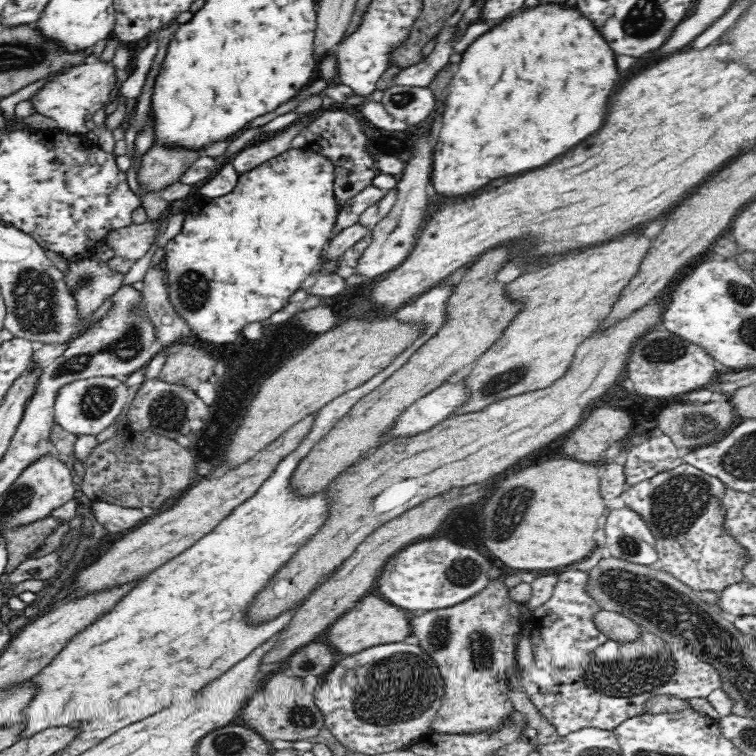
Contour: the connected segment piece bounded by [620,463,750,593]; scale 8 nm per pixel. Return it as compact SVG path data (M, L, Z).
M680 463L652 478L633 484L621 494L625 506L637 512L654 535L663 570L696 592L721 593L727 586L745 580L742 566L750 555L724 527L726 508L722 498L726 485L698 468Z

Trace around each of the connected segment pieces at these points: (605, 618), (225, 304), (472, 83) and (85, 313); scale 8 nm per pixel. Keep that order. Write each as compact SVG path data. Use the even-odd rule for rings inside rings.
M602 609L598 610L598 614L594 614L594 623L608 639L619 643L638 640L644 629L619 612Z
M290 148L286 152L282 152L280 156L274 156L272 160L264 162L260 168L250 169L250 172L246 172L246 174L239 174L238 188L234 188L234 192L230 192L228 196L224 195L216 200L210 200L204 195L194 196L194 204L187 212L182 231L166 244L162 267L165 269L170 302L177 315L182 320L186 320L192 334L198 340L208 342L208 344L234 344L238 338L242 338L242 328L246 324L268 320L272 314L282 310L282 304L312 278L312 272L318 270L321 264L320 256L322 256L326 244L333 237L333 229L338 217L339 205L334 198L334 171L334 165L325 156L304 148Z
M544 4L544 6L532 8L532 10L524 10L518 16L508 18L500 26L492 28L490 32L485 32L480 35L478 40L474 40L462 53L460 68L456 74L453 74L452 82L449 82L450 94L446 96L446 108L442 114L442 130L438 136L436 150L434 150L434 164L432 164L431 169L431 180L433 180L436 192L440 196L446 196L446 198L468 196L474 190L480 190L482 186L490 184L496 178L516 174L516 172L526 172L526 170L550 164L546 160L554 160L556 156L568 152L572 146L580 144L586 136L596 132L606 118L608 96L614 92L616 82L620 78L620 74L616 70L616 62L614 62L614 52L610 50L610 46L604 40L605 38L602 38L593 22L587 20L586 16L575 6L560 6L560 4Z
M97 258L69 262L65 274L66 285L76 297L80 317L90 318L106 298L123 287L122 273L108 267Z

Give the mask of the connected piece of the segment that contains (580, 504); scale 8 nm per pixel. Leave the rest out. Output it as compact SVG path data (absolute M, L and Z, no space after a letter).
M574 458L548 460L540 466L530 466L508 478L503 477L490 493L484 506L484 542L486 548L510 568L565 569L572 562L587 559L597 547L594 534L606 506L600 496L600 476L596 466Z

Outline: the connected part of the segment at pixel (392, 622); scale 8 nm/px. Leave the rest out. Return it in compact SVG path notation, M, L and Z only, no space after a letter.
M366 596L358 602L356 608L346 612L338 622L334 622L330 626L328 642L332 646L336 646L340 652L356 654L360 650L366 650L366 648L372 648L378 644L390 644L390 642L406 640L410 634L412 634L412 628L410 628L410 618L408 618L406 610L400 610L382 598Z

